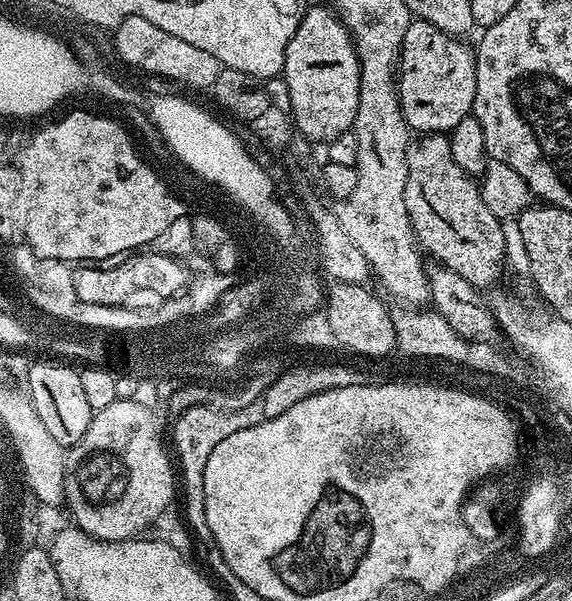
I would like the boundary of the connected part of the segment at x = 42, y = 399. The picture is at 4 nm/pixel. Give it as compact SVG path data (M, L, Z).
M62 361L31 362L26 369L24 384L30 403L34 406L37 416L44 421L48 432L56 437L65 449L69 449L88 433L88 425L94 420L94 411L84 397L84 388L80 386L80 377L75 368L65 367Z

